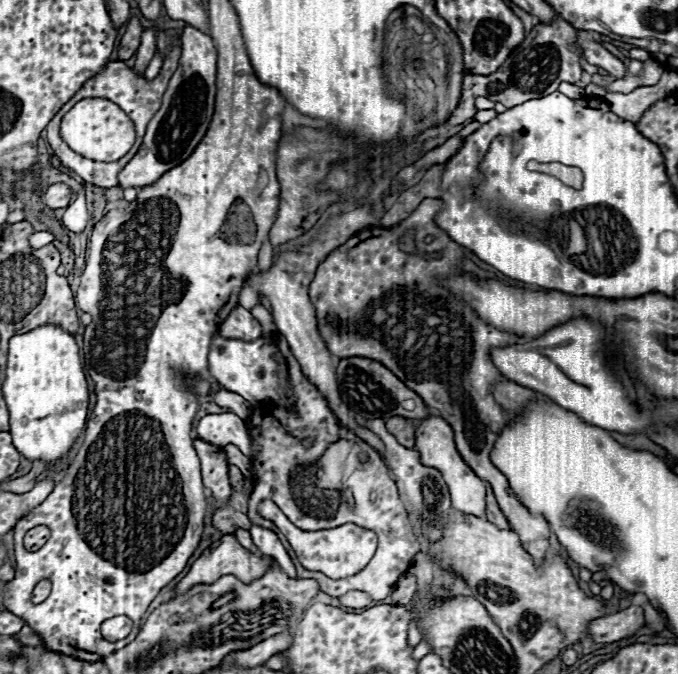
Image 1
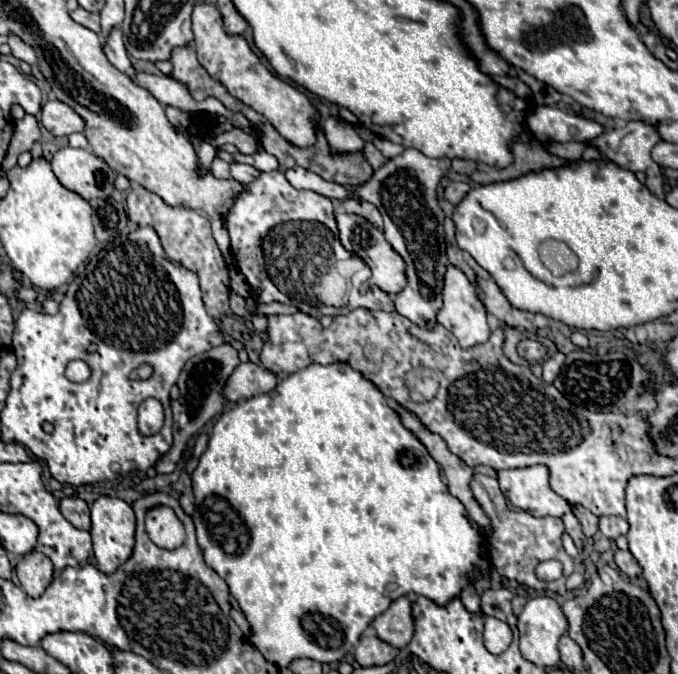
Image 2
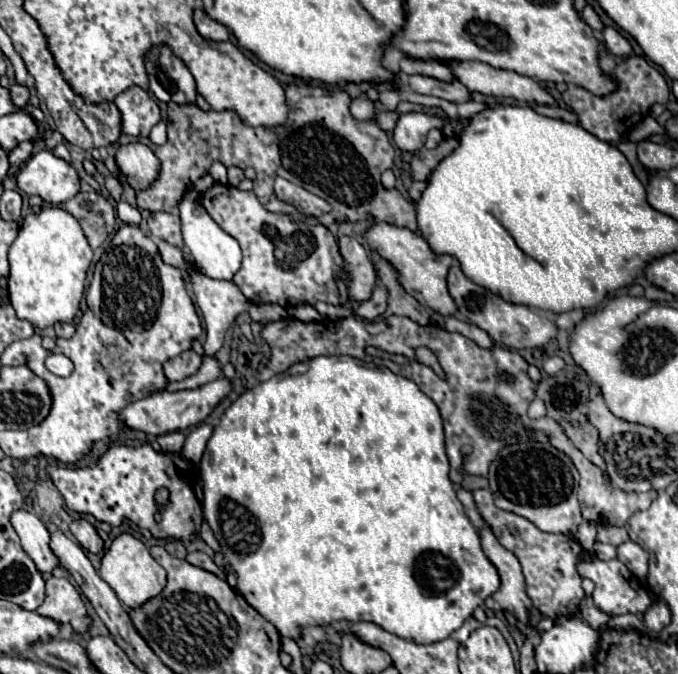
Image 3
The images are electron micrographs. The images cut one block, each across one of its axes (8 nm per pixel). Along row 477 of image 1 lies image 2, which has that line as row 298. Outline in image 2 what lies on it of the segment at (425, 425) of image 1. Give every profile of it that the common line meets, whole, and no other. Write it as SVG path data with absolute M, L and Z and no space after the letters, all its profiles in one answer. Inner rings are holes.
M456 266L446 268L442 296L444 296L444 306L436 314L438 324L442 324L446 330L450 330L458 338L462 348L470 348L470 346L486 342L488 336L490 336L490 328L486 324L486 308L478 300L476 288L470 284L470 280L466 278L466 274L460 268L456 268Z

